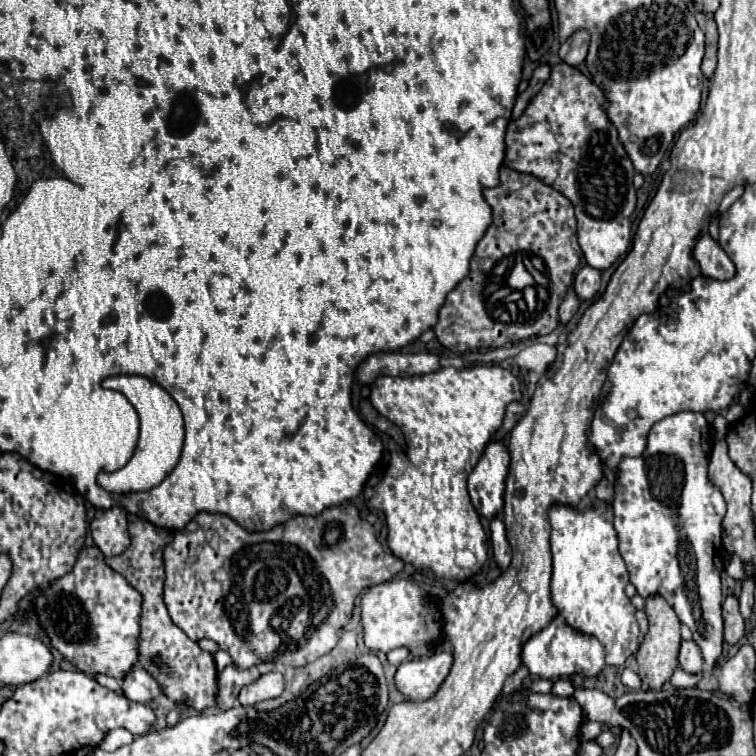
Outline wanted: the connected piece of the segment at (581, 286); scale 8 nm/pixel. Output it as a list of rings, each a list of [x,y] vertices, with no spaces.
[[[584,266],[578,270],[576,278],[574,278],[574,292],[580,300],[592,300],[596,296],[600,288],[600,272],[590,268],[590,266]]]

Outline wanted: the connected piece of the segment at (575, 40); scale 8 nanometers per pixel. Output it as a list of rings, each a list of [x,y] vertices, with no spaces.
[[[578,30],[578,32],[574,32],[574,34],[560,46],[558,56],[560,56],[562,62],[566,62],[566,64],[578,68],[578,66],[582,66],[584,60],[586,60],[588,44],[590,44],[590,36],[588,36],[588,32]]]

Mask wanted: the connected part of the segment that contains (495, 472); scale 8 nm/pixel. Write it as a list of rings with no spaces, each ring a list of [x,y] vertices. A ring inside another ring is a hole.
[[[502,442],[488,444],[468,476],[468,492],[478,516],[492,520],[504,508],[504,482],[508,466],[510,456],[506,446]]]

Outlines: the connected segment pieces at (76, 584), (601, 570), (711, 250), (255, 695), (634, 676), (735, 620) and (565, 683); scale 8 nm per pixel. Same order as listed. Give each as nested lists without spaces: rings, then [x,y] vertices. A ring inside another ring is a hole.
[[[98,546],[82,548],[70,574],[52,580],[44,588],[36,588],[32,596],[34,596],[34,612],[38,624],[50,638],[50,644],[80,672],[86,672],[90,676],[102,672],[120,680],[136,664],[136,640],[140,634],[138,620],[140,620],[142,596],[104,562],[104,556]]]
[[[596,502],[584,512],[570,506],[552,506],[548,516],[552,524],[550,544],[554,556],[552,604],[568,626],[580,634],[594,636],[606,646],[606,664],[620,666],[638,650],[640,628],[634,618],[636,608],[624,594],[628,572],[618,552],[612,508],[606,508],[602,502]]]
[[[704,234],[696,248],[694,248],[694,258],[700,264],[700,270],[704,276],[714,278],[714,280],[730,280],[736,274],[736,268],[728,254],[720,248],[720,244],[710,236]]]
[[[272,670],[268,674],[262,674],[256,682],[244,686],[244,690],[240,690],[238,700],[242,706],[254,706],[262,700],[280,696],[282,690],[284,690],[284,676],[282,676],[282,672]]]
[[[624,670],[621,675],[622,683],[631,690],[638,690],[641,687],[642,681],[637,673],[631,670]]]
[[[728,596],[722,604],[722,616],[724,616],[724,642],[734,646],[742,636],[746,636],[744,618],[738,610],[738,600],[734,596]]]
[[[559,679],[554,683],[551,693],[560,697],[569,697],[574,693],[574,686],[569,680]]]

